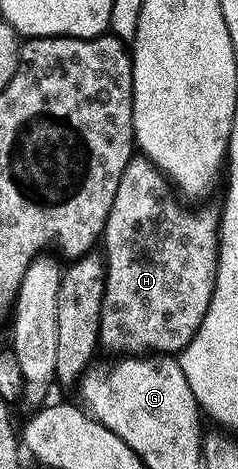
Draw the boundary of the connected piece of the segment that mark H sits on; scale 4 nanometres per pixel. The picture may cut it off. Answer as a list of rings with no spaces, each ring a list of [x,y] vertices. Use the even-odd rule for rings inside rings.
[[[142,155],[131,158],[121,175],[121,183],[117,183],[117,196],[113,198],[113,207],[109,211],[109,219],[103,228],[101,238],[101,256],[107,266],[105,291],[101,299],[101,323],[99,324],[100,346],[114,355],[178,355],[183,352],[193,339],[193,335],[201,327],[205,311],[211,302],[215,290],[215,273],[219,269],[219,218],[220,210],[215,209],[178,209],[173,198],[167,194],[168,182],[159,168]]]

